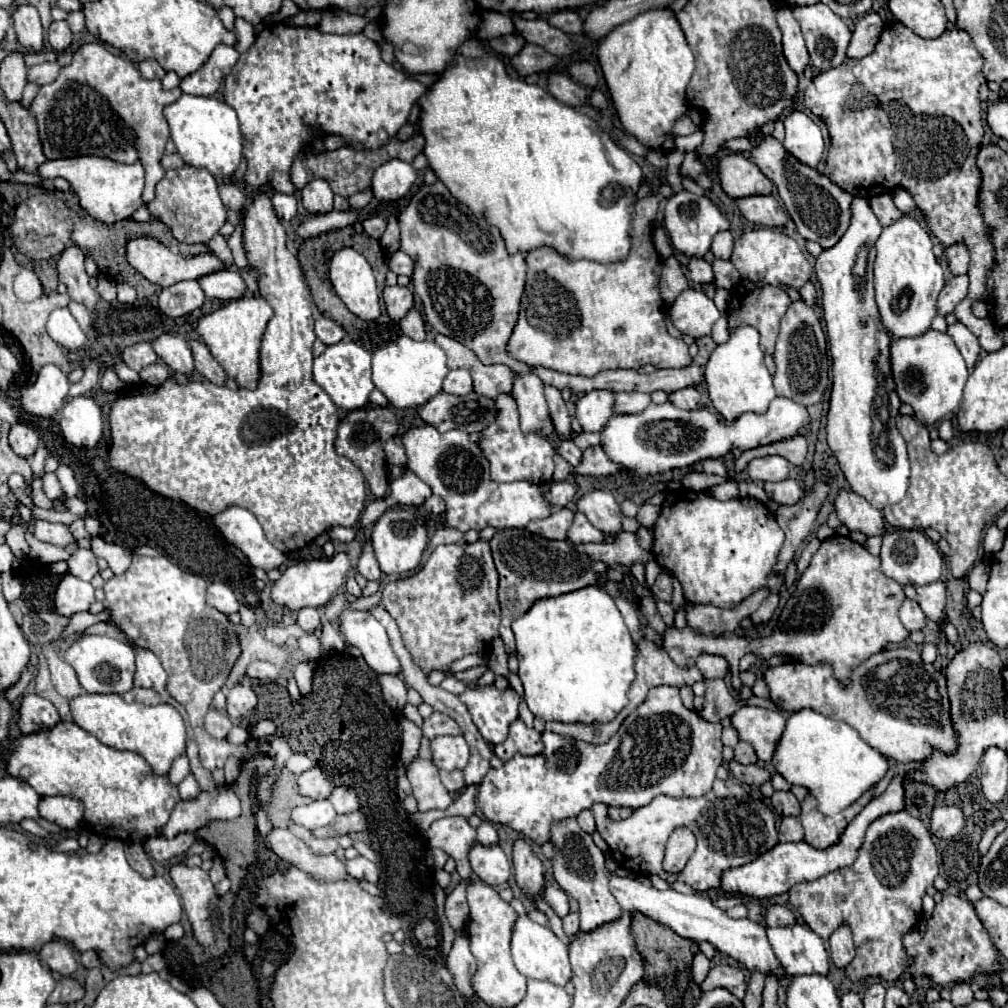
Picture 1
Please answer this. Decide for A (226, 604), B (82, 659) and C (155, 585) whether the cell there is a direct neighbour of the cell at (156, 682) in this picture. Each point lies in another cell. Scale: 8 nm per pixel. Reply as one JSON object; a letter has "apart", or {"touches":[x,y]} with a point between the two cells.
{"A":"apart","B":{"touches":[135,668]},"C":{"touches":[159,661]}}

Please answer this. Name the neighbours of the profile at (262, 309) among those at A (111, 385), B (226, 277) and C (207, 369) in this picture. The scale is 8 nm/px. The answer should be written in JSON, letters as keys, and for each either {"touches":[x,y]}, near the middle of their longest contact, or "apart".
{"A":"apart","B":{"touches":[238,297]},"C":{"touches":[214,357]}}

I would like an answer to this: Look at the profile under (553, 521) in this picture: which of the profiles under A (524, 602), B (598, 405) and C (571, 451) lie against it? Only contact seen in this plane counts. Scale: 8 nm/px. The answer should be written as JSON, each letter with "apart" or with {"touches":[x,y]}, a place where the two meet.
{"A":{"touches":[545,537]},"B":"apart","C":"apart"}

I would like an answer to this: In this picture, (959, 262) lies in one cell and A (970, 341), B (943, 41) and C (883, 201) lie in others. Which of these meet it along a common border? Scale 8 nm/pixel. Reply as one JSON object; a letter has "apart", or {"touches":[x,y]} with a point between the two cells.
{"A":"apart","B":{"touches":[967,251]},"C":"apart"}

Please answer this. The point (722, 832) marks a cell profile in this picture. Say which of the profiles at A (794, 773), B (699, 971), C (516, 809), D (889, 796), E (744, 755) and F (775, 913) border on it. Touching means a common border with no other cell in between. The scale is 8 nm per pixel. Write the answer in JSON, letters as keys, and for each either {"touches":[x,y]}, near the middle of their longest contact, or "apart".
{"A":"apart","B":"apart","C":{"touches":[677,797]},"D":{"touches":[743,864]},"E":"apart","F":"apart"}

